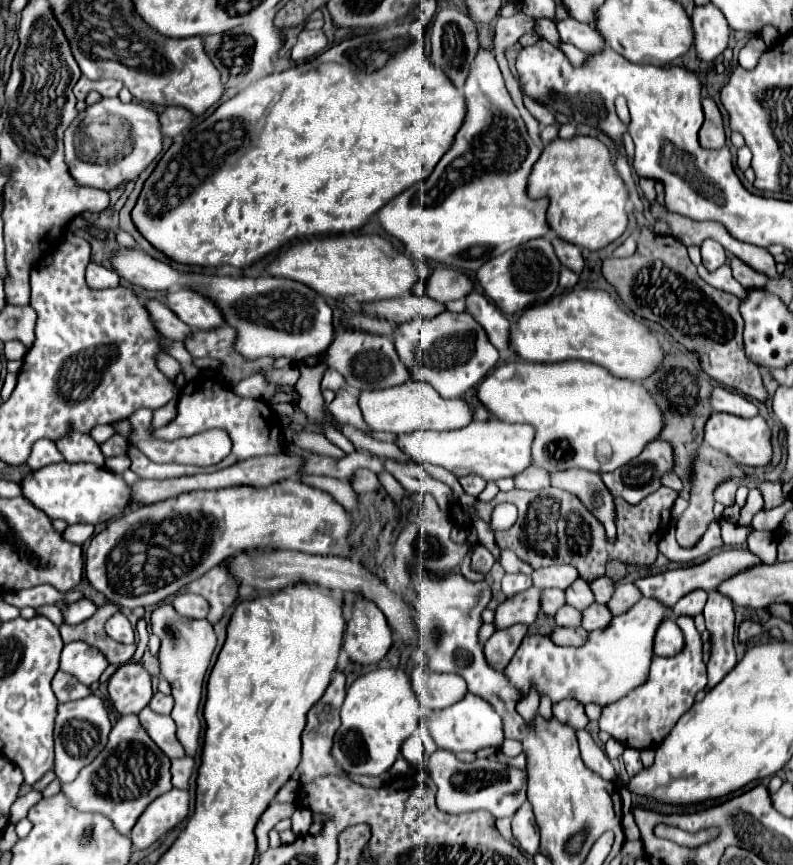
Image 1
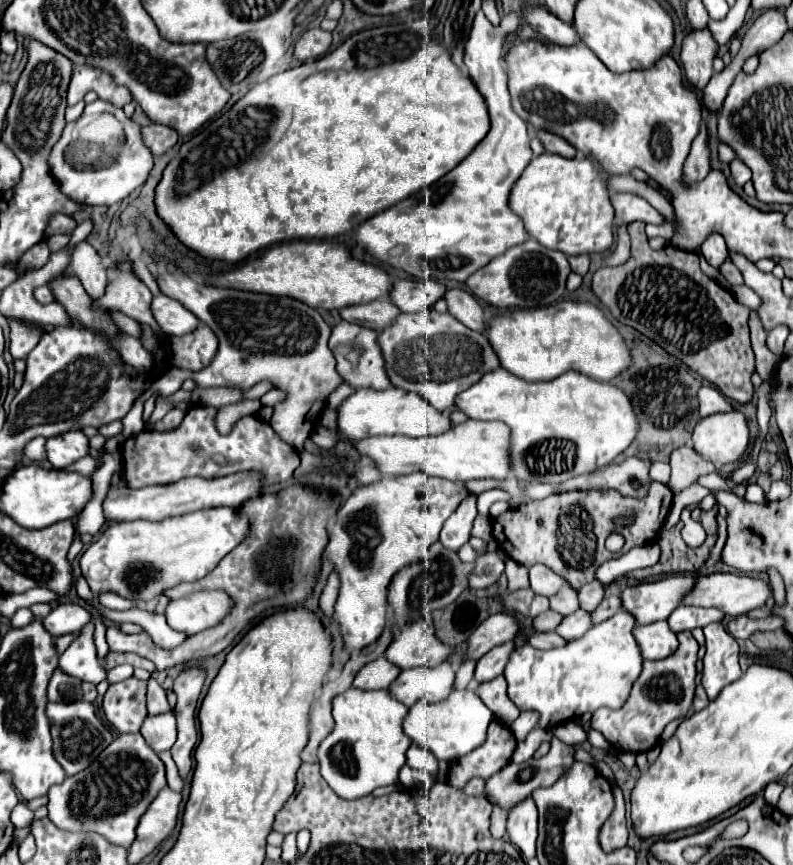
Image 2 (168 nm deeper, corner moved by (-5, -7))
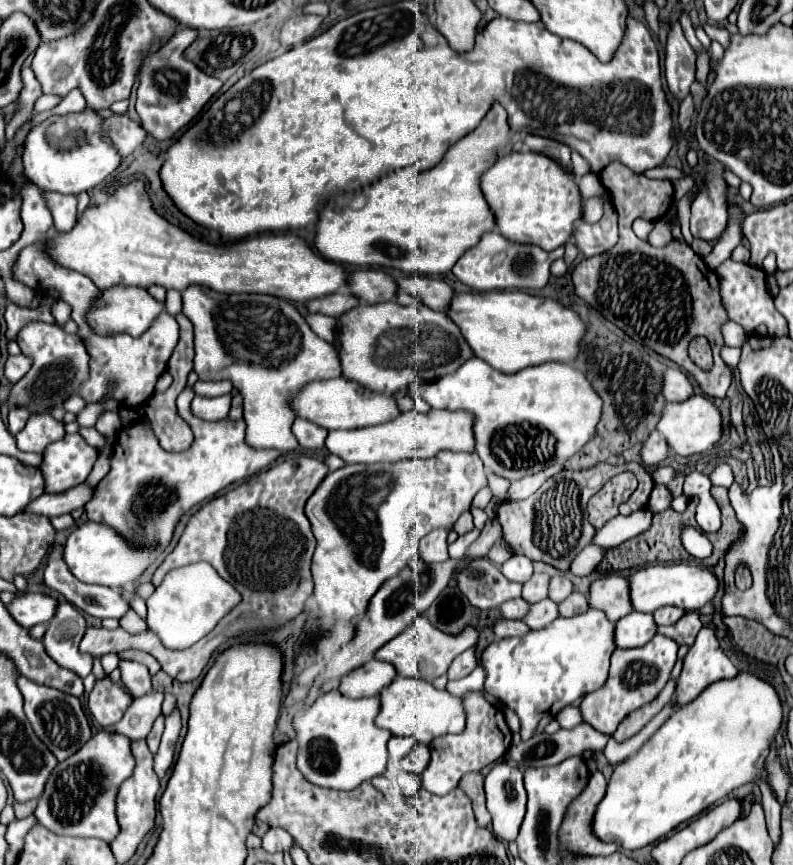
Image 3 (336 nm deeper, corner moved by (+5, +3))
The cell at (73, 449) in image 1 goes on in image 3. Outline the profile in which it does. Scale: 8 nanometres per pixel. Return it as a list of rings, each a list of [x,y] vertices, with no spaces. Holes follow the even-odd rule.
[[[30,416],[26,428],[18,434],[18,448],[22,452],[44,452],[48,444],[58,442],[64,436],[64,422],[54,416]]]

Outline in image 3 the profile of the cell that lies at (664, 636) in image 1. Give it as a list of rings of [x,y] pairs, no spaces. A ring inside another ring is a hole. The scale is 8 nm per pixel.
[[[630,612],[616,626],[616,646],[618,648],[638,648],[648,644],[656,636],[656,622],[652,614]]]

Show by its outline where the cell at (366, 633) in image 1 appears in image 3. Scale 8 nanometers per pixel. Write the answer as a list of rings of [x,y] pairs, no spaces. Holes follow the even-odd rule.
[[[440,452],[440,456],[434,456],[432,460],[400,460],[396,464],[346,464],[344,468],[336,470],[336,472],[330,472],[320,488],[310,496],[308,504],[306,504],[306,516],[312,524],[312,532],[318,540],[318,546],[316,546],[316,552],[314,552],[314,560],[312,560],[312,574],[314,574],[314,604],[334,616],[336,620],[342,620],[342,622],[350,622],[354,616],[360,616],[368,610],[368,602],[370,598],[374,596],[374,592],[382,586],[384,580],[392,578],[396,572],[400,572],[406,564],[410,564],[416,554],[418,554],[418,546],[420,546],[420,540],[432,530],[432,528],[438,528],[438,526],[448,526],[452,528],[454,520],[466,512],[472,504],[472,498],[476,496],[476,492],[480,488],[486,486],[486,474],[484,474],[484,468],[482,468],[482,460],[478,454],[472,454],[468,456],[466,452]]]

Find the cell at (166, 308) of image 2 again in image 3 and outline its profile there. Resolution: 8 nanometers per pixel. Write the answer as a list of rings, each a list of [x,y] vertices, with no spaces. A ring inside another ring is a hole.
[[[116,286],[110,290],[102,290],[98,304],[88,314],[90,326],[100,334],[114,334],[114,332],[128,332],[132,336],[140,336],[144,330],[148,330],[154,320],[166,310],[164,302],[152,298],[146,288],[130,288],[130,286]]]

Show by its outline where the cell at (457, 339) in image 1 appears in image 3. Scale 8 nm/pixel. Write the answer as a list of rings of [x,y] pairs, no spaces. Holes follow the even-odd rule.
[[[398,302],[360,304],[340,316],[340,344],[344,348],[344,356],[340,356],[342,376],[382,394],[406,390],[416,380],[438,380],[474,358],[470,344],[448,314],[440,312],[434,324],[428,324],[414,306],[400,306]]]

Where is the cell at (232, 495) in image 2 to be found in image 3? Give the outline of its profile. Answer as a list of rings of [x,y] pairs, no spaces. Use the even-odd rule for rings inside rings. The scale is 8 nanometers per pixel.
[[[78,484],[70,490],[60,492],[60,494],[44,494],[36,502],[32,502],[28,510],[36,512],[36,514],[50,516],[50,518],[70,514],[78,508],[84,508],[94,498],[94,490],[96,490],[96,486]]]

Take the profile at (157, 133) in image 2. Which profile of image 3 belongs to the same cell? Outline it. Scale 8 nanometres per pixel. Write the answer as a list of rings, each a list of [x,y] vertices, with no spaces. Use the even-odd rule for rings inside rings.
[[[126,114],[122,116],[110,116],[106,118],[104,130],[112,136],[112,142],[116,144],[118,152],[126,158],[130,156],[136,148],[140,148],[148,136],[142,124],[130,120]]]

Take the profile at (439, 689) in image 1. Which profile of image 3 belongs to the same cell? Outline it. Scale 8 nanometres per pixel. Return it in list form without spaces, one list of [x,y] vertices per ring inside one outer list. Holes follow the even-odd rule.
[[[370,660],[368,664],[352,670],[348,676],[344,676],[338,690],[352,698],[378,696],[384,688],[388,688],[388,684],[394,682],[396,676],[398,676],[398,672],[392,664],[386,664],[382,660]]]

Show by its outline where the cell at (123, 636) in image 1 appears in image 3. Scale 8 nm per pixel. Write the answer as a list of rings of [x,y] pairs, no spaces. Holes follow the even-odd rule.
[[[294,456],[274,464],[266,472],[252,476],[238,488],[208,500],[190,516],[176,548],[154,572],[152,584],[160,586],[170,570],[204,560],[210,562],[216,572],[242,594],[242,602],[232,608],[208,636],[198,640],[198,644],[186,650],[170,650],[158,636],[154,636],[152,630],[130,634],[122,626],[116,630],[90,626],[80,642],[80,650],[92,656],[104,656],[108,652],[118,654],[128,648],[142,650],[152,654],[168,676],[180,682],[190,682],[200,676],[212,652],[230,636],[252,630],[264,632],[274,628],[276,620],[280,620],[282,626],[290,618],[298,616],[306,600],[312,596],[310,564],[316,548],[310,522],[304,514],[304,504],[328,476],[328,472],[328,466],[316,458]]]

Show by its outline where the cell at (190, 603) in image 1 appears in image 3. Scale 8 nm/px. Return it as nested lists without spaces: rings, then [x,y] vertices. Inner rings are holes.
[[[196,562],[166,574],[164,582],[146,600],[146,624],[158,634],[166,648],[184,650],[204,638],[218,624],[218,620],[228,614],[238,602],[240,594],[232,584],[228,584],[210,564]]]

